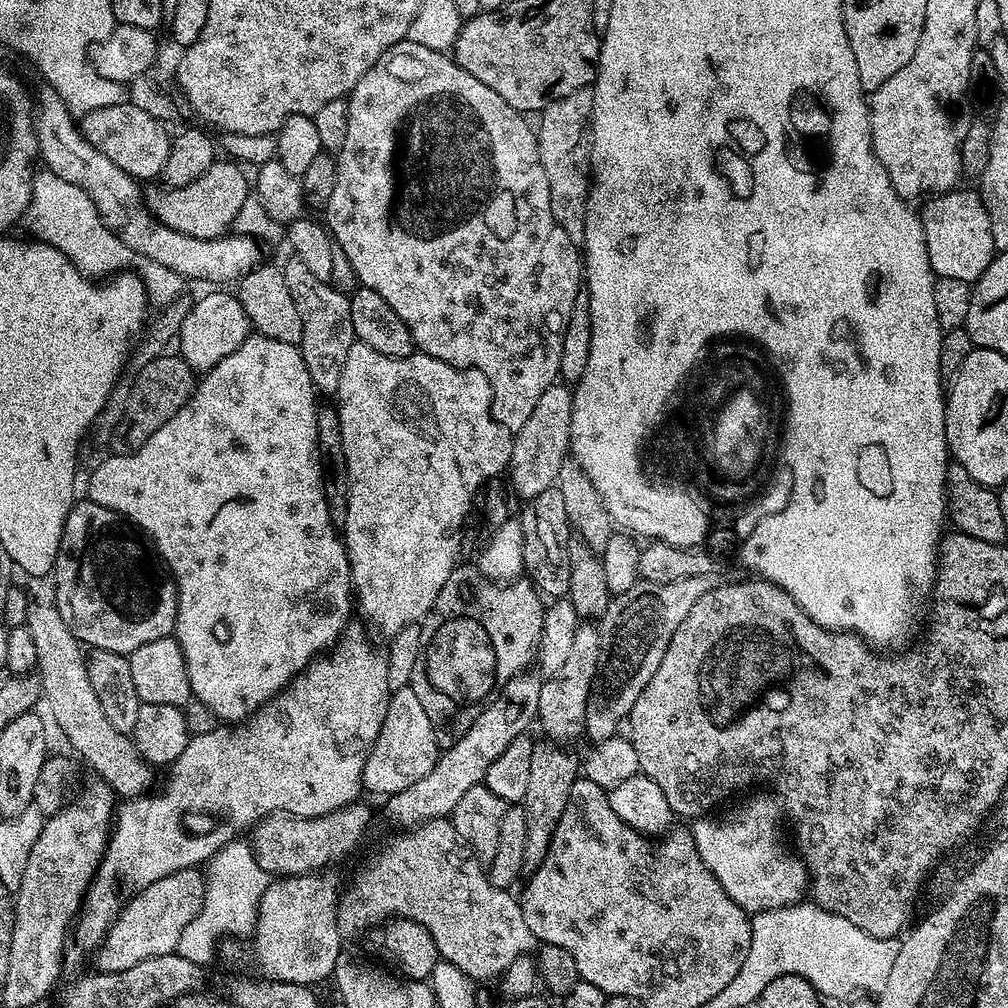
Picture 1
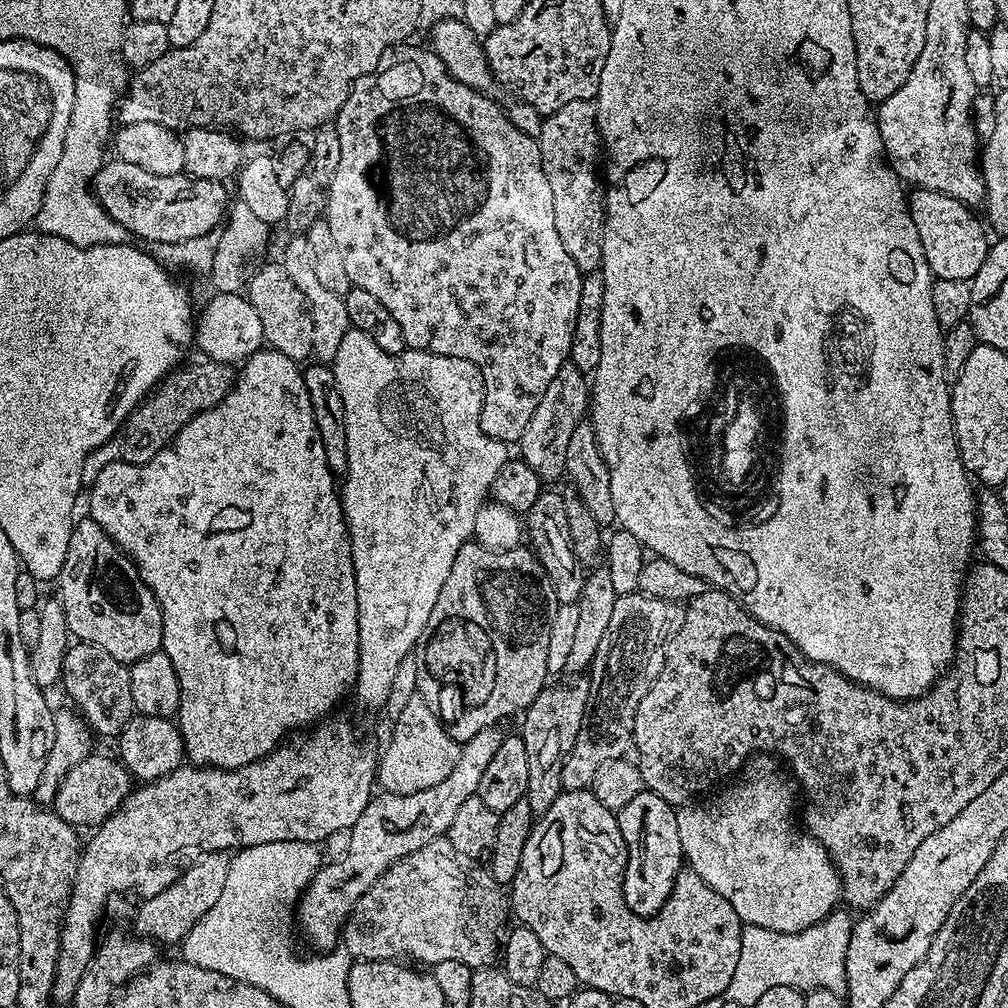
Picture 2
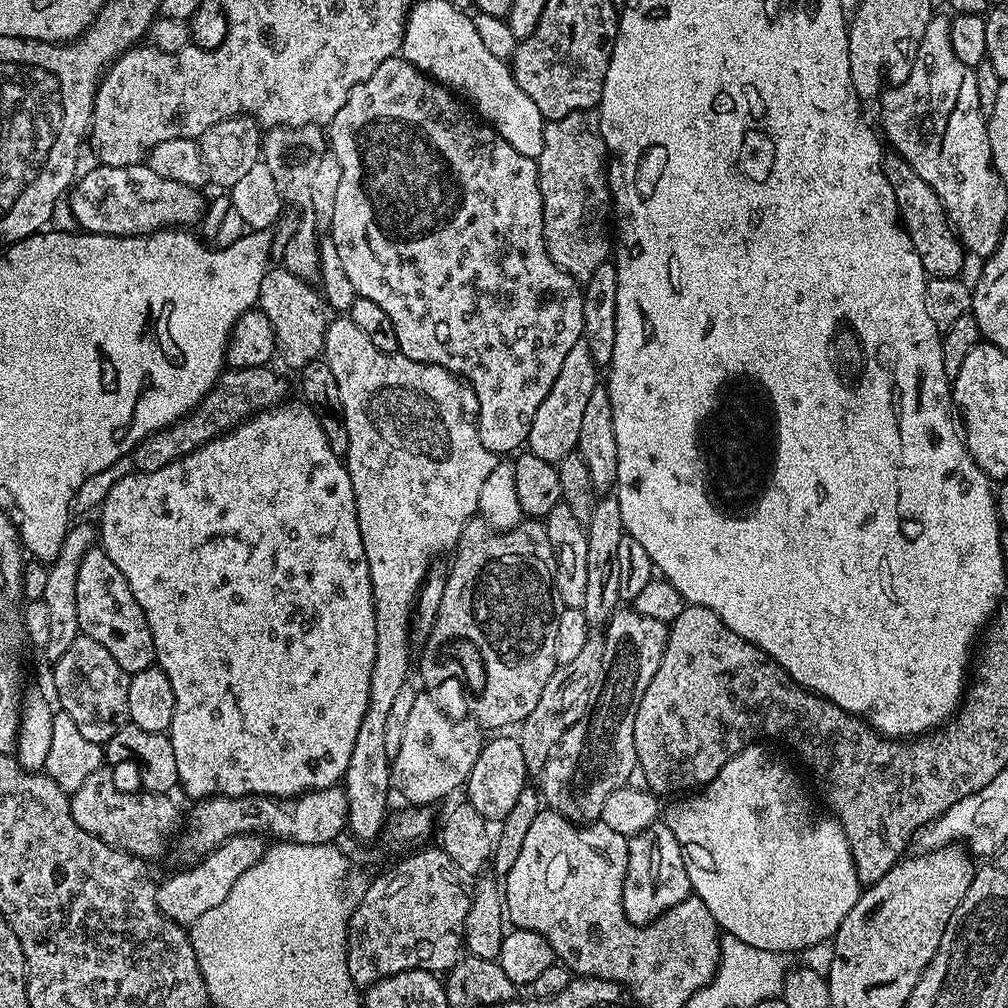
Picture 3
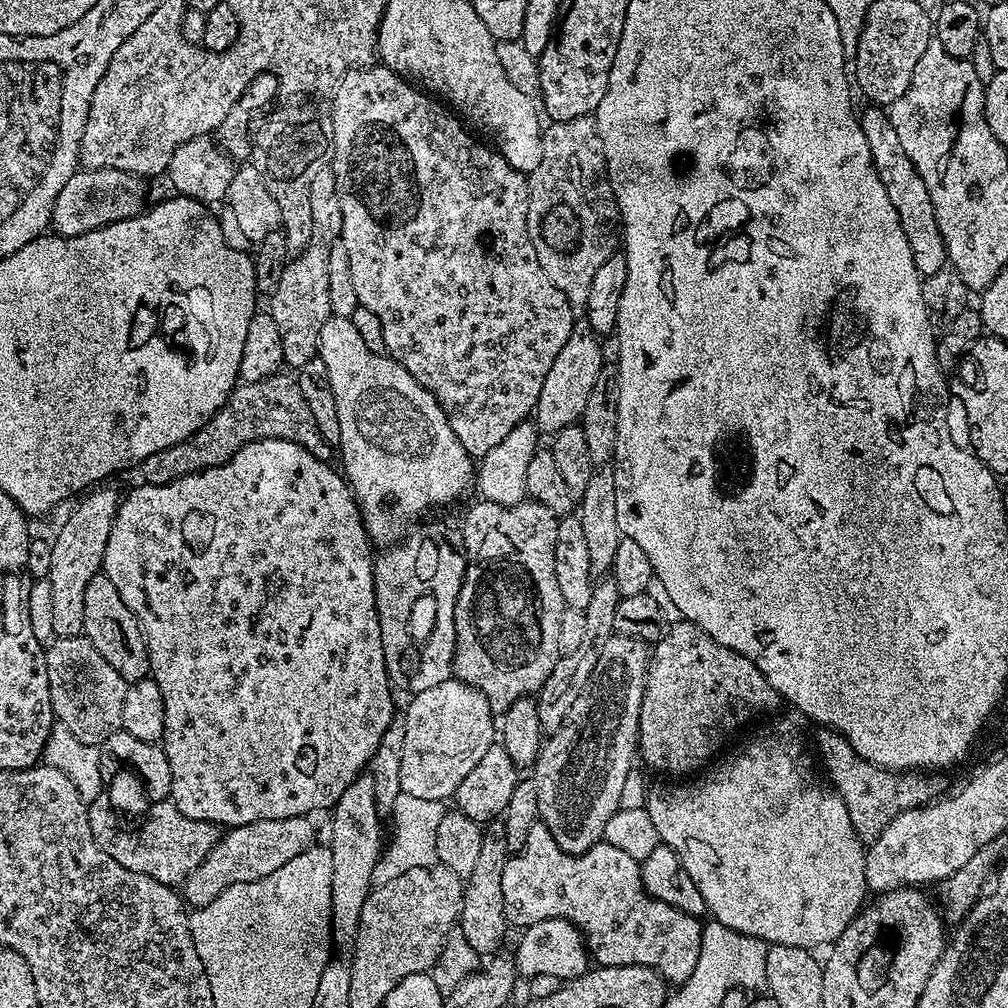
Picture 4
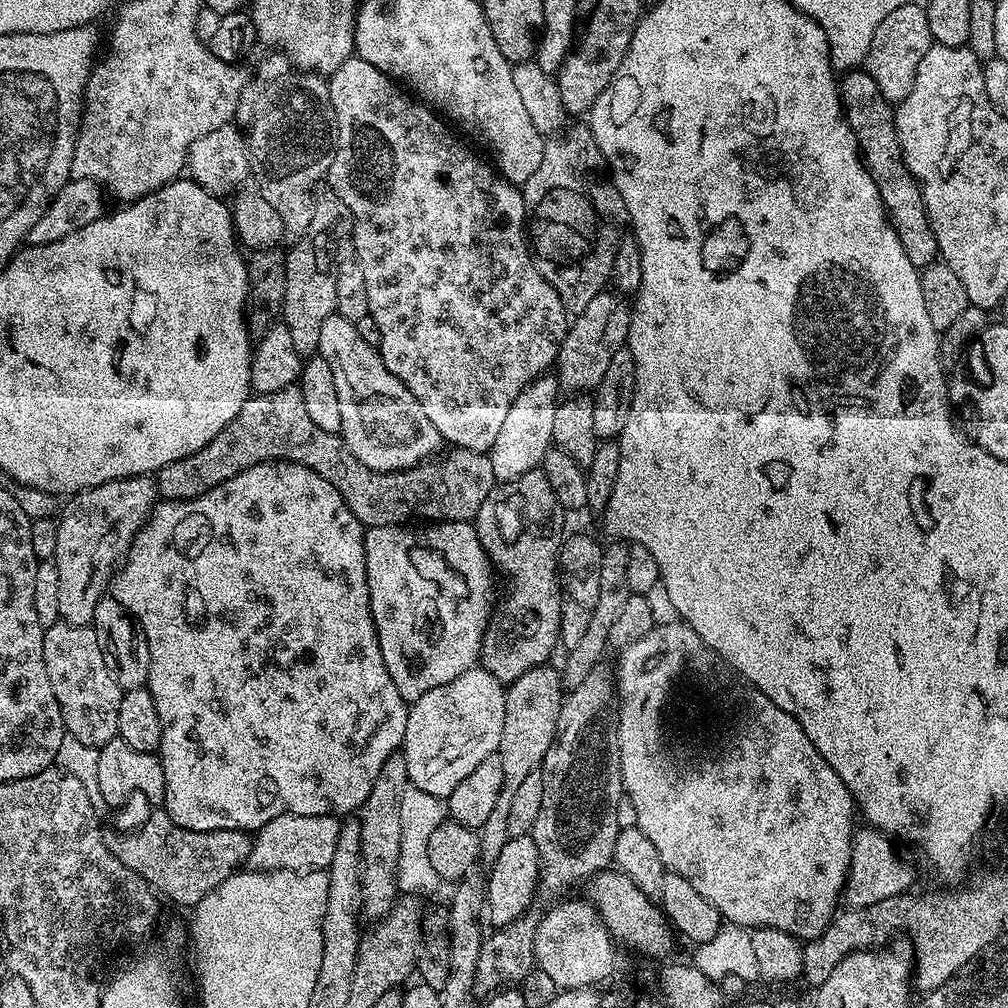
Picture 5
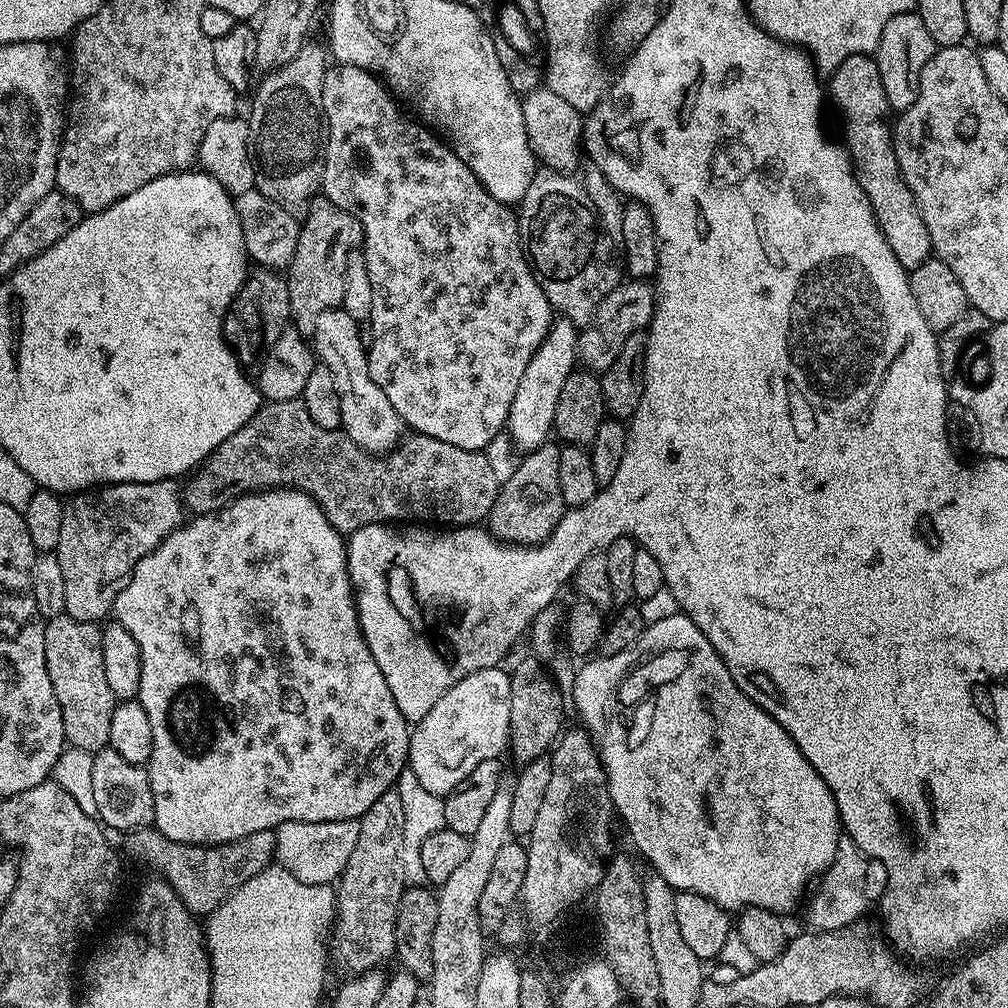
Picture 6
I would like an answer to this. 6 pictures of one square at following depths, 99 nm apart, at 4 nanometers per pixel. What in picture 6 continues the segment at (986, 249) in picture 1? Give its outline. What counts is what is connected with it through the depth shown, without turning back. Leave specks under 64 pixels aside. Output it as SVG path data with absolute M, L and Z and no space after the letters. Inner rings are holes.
M871 55L846 58L846 62L842 62L842 66L831 73L830 80L830 104L831 107L832 104L836 107L836 112L840 115L840 124L844 127L842 140L852 157L856 180L874 210L874 218L901 266L909 270L922 266L922 262L933 255L930 234L900 173L892 145L894 128L890 120L889 124L887 120L890 109L886 102L886 90L882 90L882 78L878 74L875 59Z

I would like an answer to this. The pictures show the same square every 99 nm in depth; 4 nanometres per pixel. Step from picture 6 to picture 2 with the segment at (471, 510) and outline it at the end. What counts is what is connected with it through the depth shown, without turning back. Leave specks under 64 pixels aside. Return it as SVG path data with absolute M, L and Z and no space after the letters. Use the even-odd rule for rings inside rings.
M185 363L169 372L130 413L122 429L122 458L128 464L150 462L150 458L154 458L158 450L165 448L180 433L182 426L190 422L190 418L218 406L218 402L222 402L222 398L226 398L226 394L231 392L234 383L233 365L203 363Z

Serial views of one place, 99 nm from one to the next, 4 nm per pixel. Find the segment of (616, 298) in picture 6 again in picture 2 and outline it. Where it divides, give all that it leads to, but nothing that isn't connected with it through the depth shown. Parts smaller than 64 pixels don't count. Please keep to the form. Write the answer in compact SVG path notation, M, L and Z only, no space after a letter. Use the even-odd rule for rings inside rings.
M571 362L564 364L558 374L546 386L546 394L542 394L542 402L534 409L530 422L518 442L519 459L530 466L530 470L537 472L541 481L556 480L565 475L566 449L570 443L570 434L574 434L574 426L581 423L580 416L590 408L590 380L585 372L578 370L578 366Z

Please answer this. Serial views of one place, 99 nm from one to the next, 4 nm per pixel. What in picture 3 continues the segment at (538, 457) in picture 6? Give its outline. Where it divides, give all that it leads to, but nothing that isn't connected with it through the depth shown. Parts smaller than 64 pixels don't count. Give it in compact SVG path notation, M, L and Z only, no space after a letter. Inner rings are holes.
M473 518L466 522L462 534L458 538L454 549L456 557L452 560L452 569L444 576L444 589L440 605L436 611L436 618L432 623L432 629L426 634L428 642L424 646L424 654L420 658L420 676L436 688L447 680L461 680L464 688L468 691L468 708L472 711L471 719L481 729L496 728L492 730L508 730L513 726L524 723L524 719L538 706L538 698L542 698L542 690L546 690L546 682L554 674L558 666L556 663L556 639L558 638L558 597L554 591L554 573L556 571L556 558L552 555L550 538L546 534L543 523L536 518L524 518L518 526L514 526L508 532L498 532L482 518Z

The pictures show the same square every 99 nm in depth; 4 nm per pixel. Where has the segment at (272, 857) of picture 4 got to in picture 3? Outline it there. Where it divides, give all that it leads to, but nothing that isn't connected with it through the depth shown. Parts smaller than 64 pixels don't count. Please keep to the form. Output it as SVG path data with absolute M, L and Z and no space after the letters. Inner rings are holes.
M260 834L235 836L225 844L219 844L203 860L188 866L192 868L174 873L164 885L161 883L156 889L160 913L178 925L191 926L198 918L202 918L202 914L206 914L206 910L214 910L214 906L218 906L218 902L230 894L230 886L242 878L244 871L251 864L260 863L266 851L264 840L265 837Z

